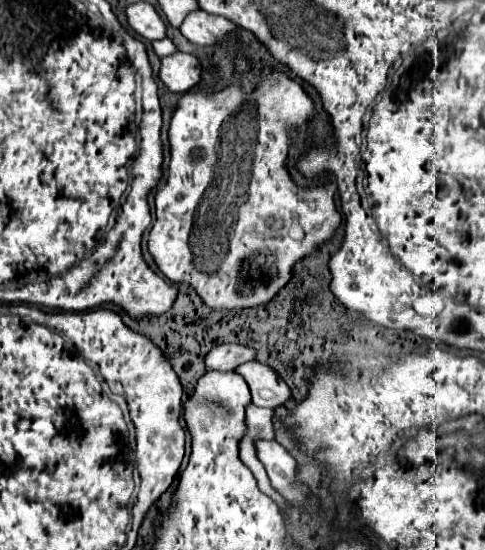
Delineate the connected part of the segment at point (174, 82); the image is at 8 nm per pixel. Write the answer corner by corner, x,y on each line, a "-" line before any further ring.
180,51
162,57
158,77
170,91
186,93
200,81
198,59
190,53
180,53

